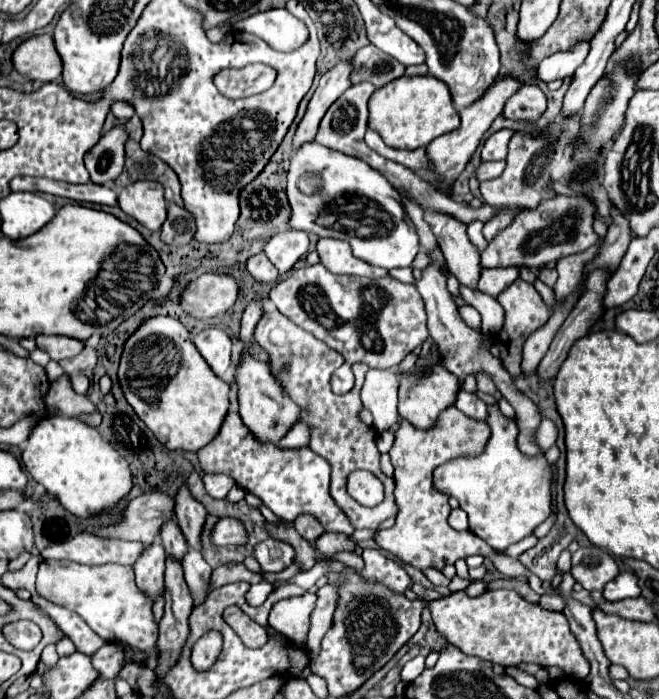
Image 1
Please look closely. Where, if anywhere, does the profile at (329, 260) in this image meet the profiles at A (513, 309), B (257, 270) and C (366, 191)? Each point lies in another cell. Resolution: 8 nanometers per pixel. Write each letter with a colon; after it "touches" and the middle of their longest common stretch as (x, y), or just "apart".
A: apart
B: apart
C: touches (352, 252)

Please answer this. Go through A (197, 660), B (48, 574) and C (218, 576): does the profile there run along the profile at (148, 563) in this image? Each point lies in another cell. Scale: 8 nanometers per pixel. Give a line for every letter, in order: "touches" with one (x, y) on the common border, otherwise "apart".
A: apart
B: touches (138, 586)
C: apart

